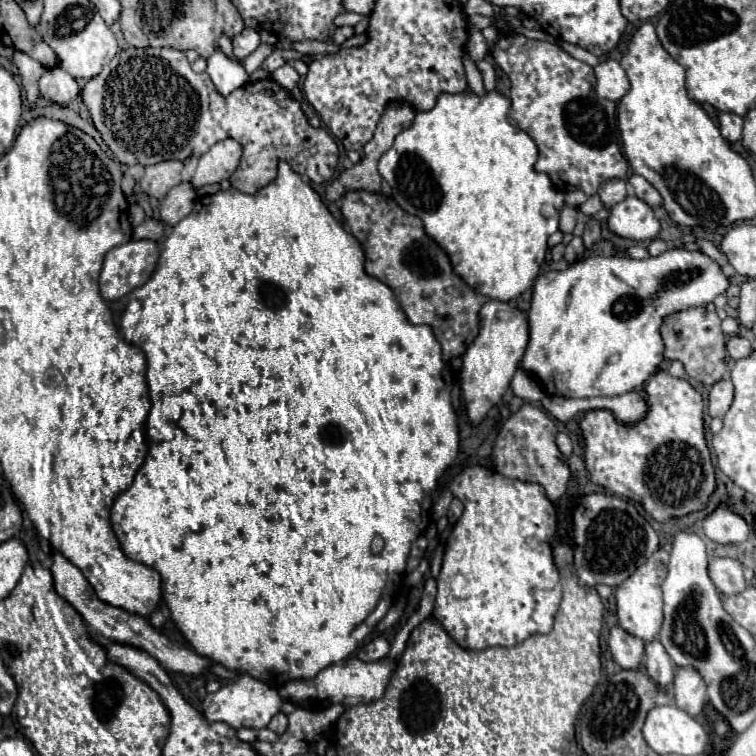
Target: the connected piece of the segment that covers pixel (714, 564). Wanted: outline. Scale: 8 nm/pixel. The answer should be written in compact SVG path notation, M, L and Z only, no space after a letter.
M714 558L714 560L710 560L708 574L710 574L714 586L724 596L732 596L732 594L738 594L738 592L746 590L744 566L738 560L732 560L732 558Z

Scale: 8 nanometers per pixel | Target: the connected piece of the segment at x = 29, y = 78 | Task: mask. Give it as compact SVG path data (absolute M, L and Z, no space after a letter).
M16 52L14 54L14 64L18 66L20 70L20 76L22 76L22 86L26 90L26 100L28 104L36 104L38 98L40 98L40 90L38 90L38 80L40 76L46 72L46 68L32 60L28 54L24 52Z

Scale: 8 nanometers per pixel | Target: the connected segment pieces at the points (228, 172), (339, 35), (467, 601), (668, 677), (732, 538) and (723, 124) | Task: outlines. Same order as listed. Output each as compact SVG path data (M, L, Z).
M226 138L214 144L200 158L196 174L192 176L192 184L200 188L206 184L216 184L216 182L222 182L224 178L230 178L238 168L240 158L242 158L242 146L234 138Z
M340 26L340 28L336 28L336 32L334 32L334 36L332 36L332 42L336 44L336 46L340 46L340 44L344 44L348 38L352 38L356 32L354 32L354 28L352 26Z
M466 466L452 482L450 492L462 500L464 514L452 528L438 576L436 620L446 632L470 650L488 646L516 646L532 634L546 634L562 600L562 586L552 560L552 534L556 532L556 510L540 484L510 480L484 466Z
M652 640L650 644L644 646L644 662L650 678L660 684L662 688L672 684L674 680L674 662L670 660L666 648L658 640Z
M720 502L714 508L714 512L710 512L702 520L702 528L704 528L704 534L716 544L744 542L750 532L746 520L738 512L730 510L728 502Z
M720 112L720 130L722 136L730 142L736 142L742 138L742 116L734 112Z

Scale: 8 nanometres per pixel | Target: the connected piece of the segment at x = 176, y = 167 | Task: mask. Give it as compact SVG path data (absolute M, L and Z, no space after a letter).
M164 160L152 166L146 166L146 172L140 180L142 190L148 196L162 200L166 192L182 182L182 162L180 160Z

